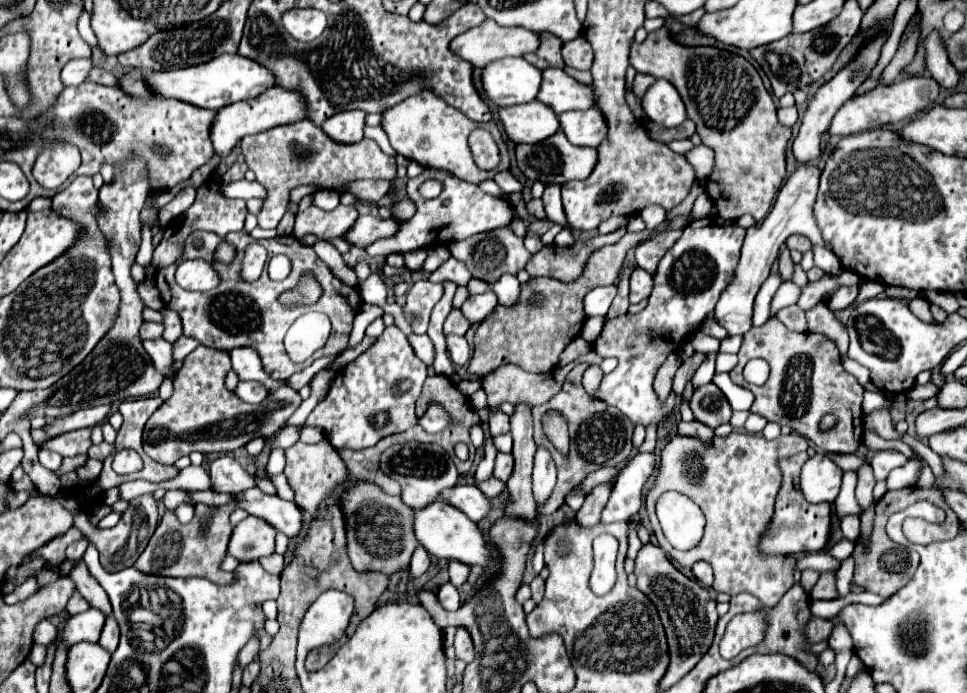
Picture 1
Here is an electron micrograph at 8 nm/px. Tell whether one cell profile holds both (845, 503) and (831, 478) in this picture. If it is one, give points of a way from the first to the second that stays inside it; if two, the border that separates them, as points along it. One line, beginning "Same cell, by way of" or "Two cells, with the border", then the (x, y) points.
Two cells, with the border (833, 504), (835, 502), (835, 499), (837, 498), (837, 495), (839, 495), (840, 493), (844, 472)

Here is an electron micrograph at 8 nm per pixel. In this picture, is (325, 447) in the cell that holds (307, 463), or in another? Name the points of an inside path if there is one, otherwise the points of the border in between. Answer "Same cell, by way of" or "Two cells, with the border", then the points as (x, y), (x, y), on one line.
Same cell, by way of (316, 456)

